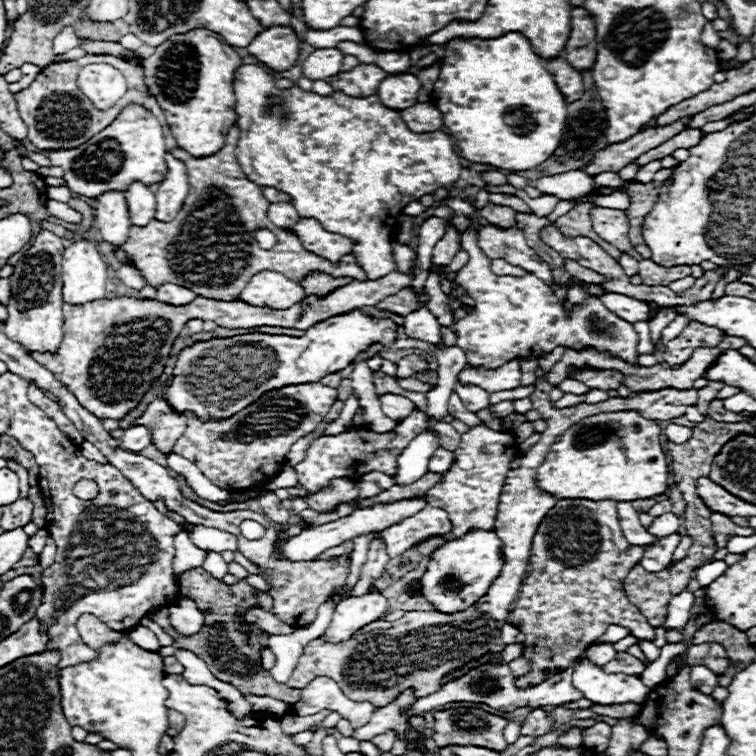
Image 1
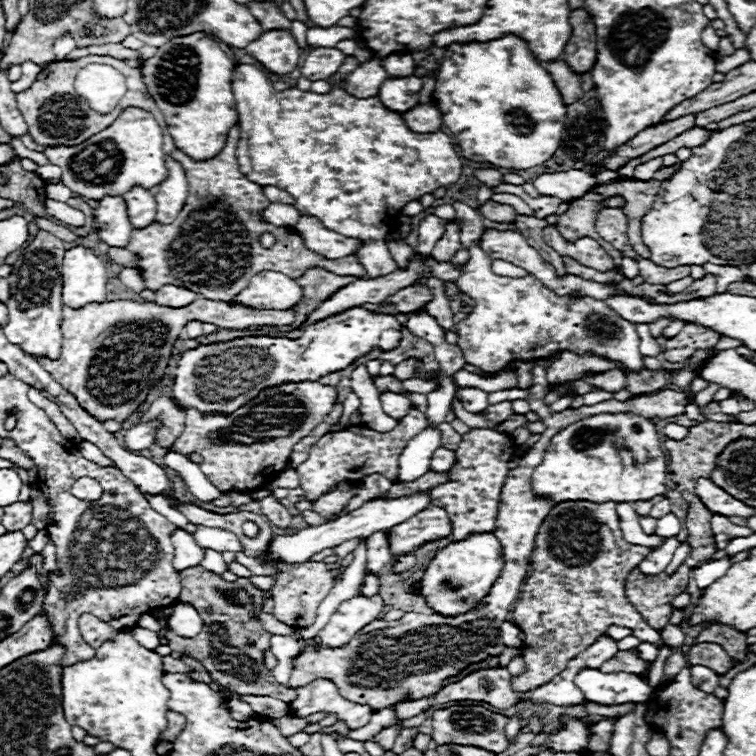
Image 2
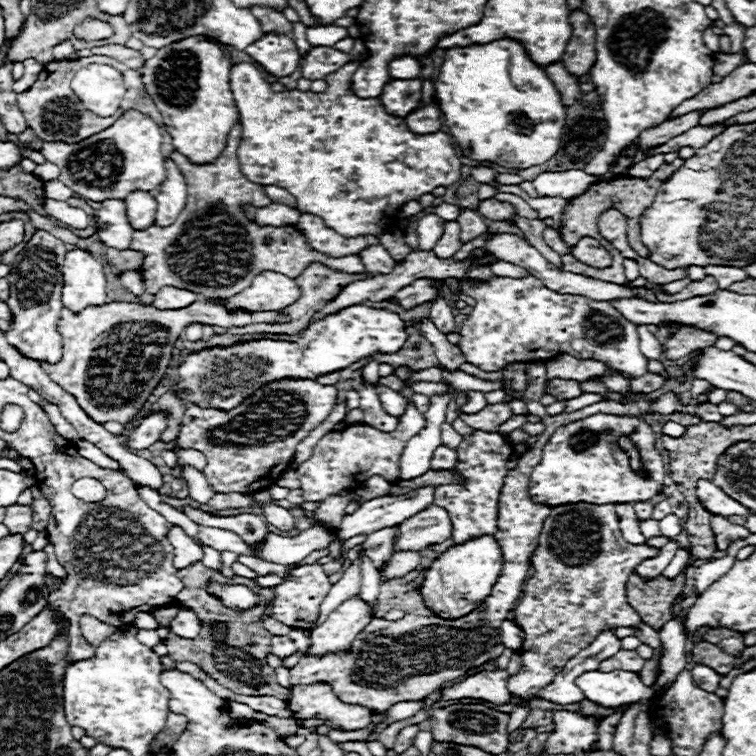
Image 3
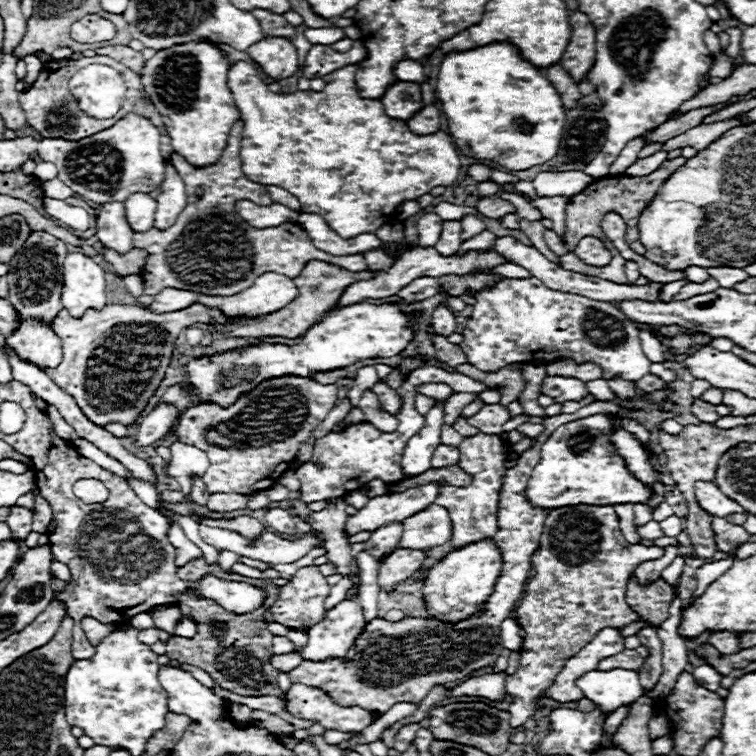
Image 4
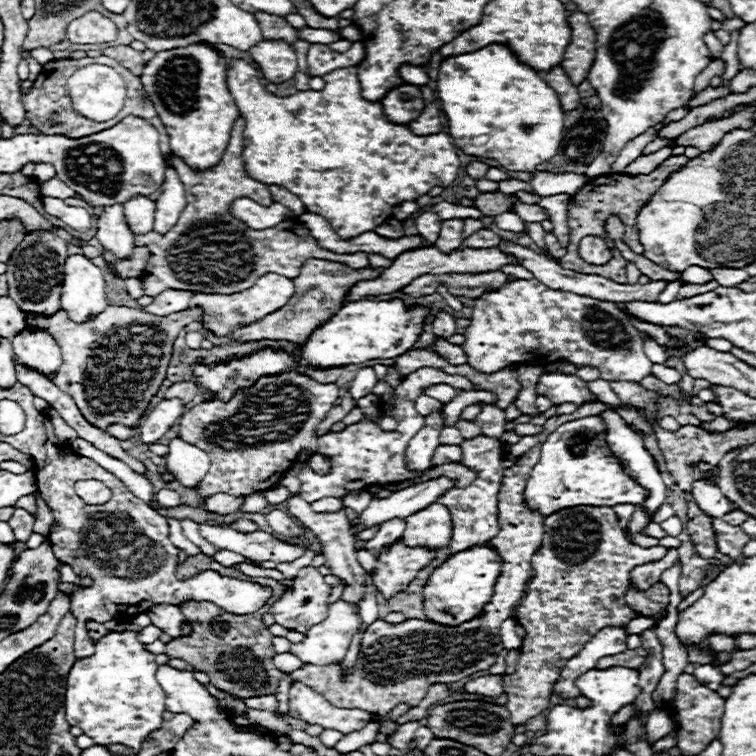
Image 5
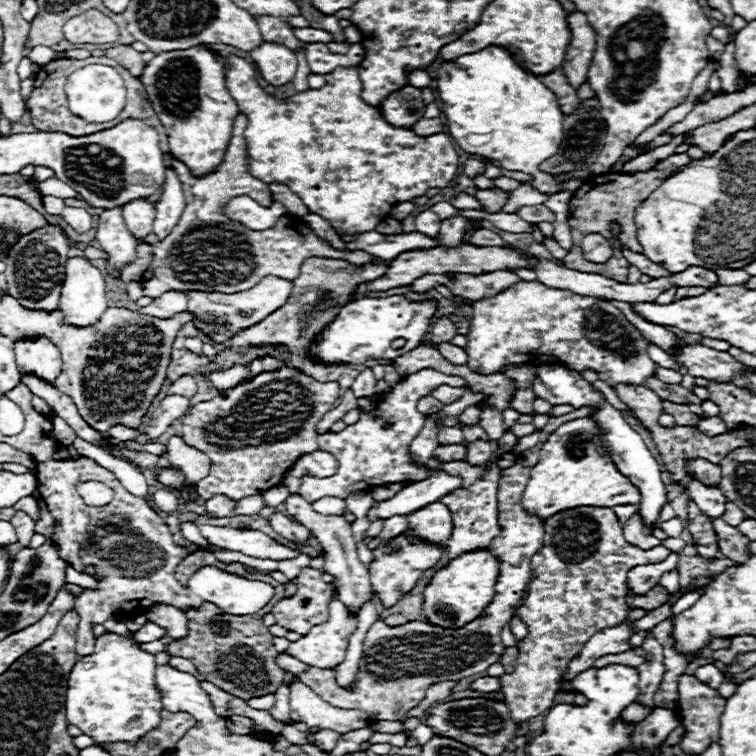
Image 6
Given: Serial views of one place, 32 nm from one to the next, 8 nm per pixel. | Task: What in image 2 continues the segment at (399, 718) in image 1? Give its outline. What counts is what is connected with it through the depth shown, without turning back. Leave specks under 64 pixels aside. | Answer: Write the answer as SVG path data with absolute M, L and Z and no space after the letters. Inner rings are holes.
M392 706L382 710L382 712L374 712L374 716L370 718L370 724L366 724L366 728L358 728L358 730L352 730L348 732L346 736L338 734L338 732L332 732L330 736L334 740L340 740L340 738L352 738L352 740L360 740L360 742L366 742L366 740L372 740L382 728L388 728L392 724L396 724L398 720L394 720L394 710Z

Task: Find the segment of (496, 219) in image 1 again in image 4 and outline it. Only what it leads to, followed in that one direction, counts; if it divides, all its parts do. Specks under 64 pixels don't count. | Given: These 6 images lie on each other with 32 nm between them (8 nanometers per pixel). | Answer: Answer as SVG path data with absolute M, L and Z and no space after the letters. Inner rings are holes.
M498 194L494 196L484 196L478 198L476 202L476 210L488 218L502 218L504 214L514 212L514 206L508 200L502 200Z

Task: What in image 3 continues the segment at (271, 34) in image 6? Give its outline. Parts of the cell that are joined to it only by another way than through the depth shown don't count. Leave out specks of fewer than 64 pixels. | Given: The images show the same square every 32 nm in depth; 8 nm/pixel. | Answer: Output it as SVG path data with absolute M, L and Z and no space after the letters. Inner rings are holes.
M252 8L252 12L258 18L264 34L292 34L292 24L284 18L282 12L274 12L272 8Z

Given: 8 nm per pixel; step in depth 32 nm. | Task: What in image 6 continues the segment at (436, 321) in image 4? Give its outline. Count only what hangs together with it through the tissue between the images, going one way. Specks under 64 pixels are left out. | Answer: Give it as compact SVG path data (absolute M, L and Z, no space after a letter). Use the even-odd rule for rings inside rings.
M438 318L438 322L432 326L432 340L430 346L438 348L442 342L450 342L456 336L456 326L448 318Z

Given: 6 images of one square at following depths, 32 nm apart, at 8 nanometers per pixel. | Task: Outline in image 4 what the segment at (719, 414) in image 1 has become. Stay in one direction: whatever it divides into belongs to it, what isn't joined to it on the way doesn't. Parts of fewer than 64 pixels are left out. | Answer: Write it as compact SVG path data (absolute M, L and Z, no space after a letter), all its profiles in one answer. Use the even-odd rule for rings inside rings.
M700 398L694 399L693 403L690 408L690 412L694 414L701 422L705 423L714 423L720 416L717 414L714 405L701 402Z

